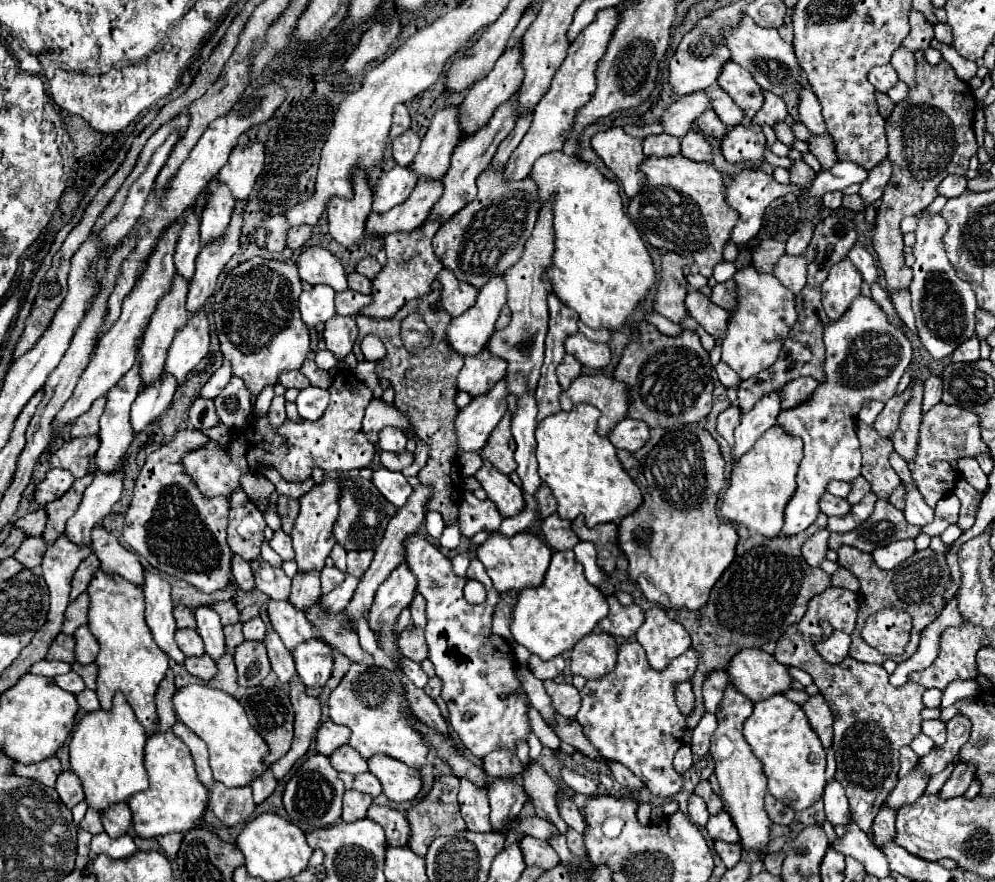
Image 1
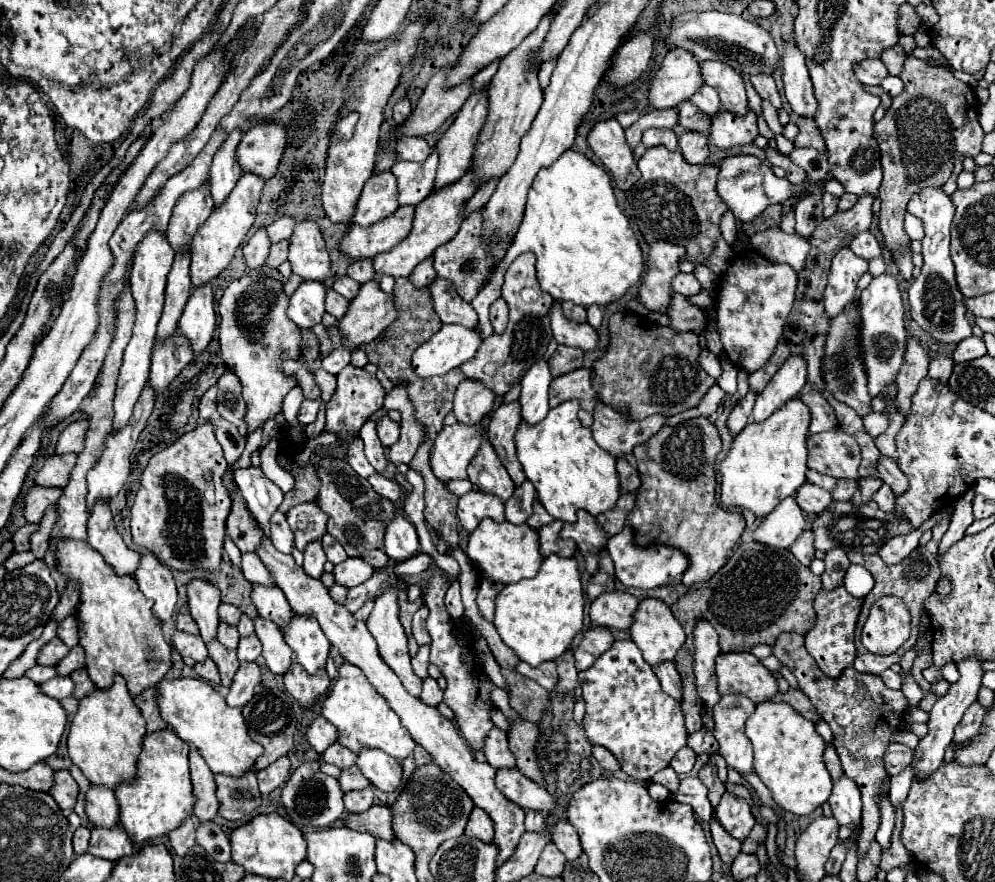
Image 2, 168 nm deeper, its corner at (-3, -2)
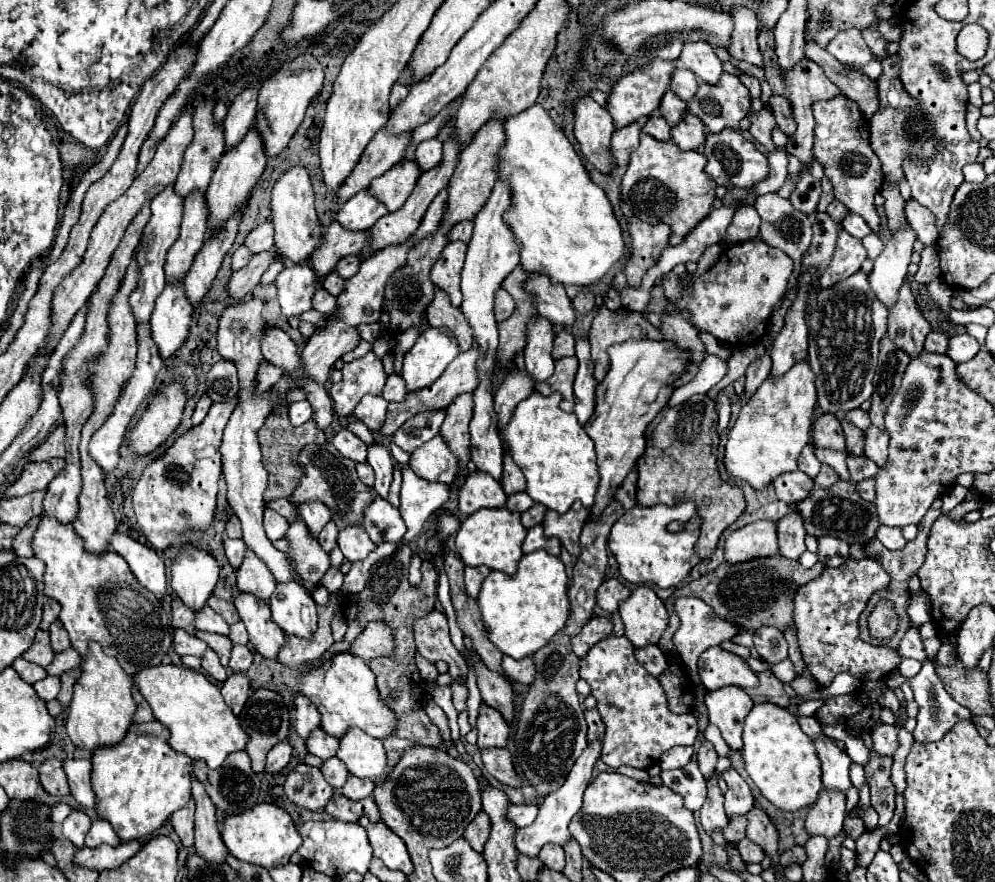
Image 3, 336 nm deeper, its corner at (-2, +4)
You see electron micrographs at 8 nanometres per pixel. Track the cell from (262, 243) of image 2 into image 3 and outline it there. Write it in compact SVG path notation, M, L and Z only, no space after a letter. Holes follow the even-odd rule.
M241 245L241 247L237 247L237 249L233 251L231 269L233 269L233 271L239 271L239 269L245 267L249 261L251 261L251 253L247 253L247 249L243 249L243 245Z

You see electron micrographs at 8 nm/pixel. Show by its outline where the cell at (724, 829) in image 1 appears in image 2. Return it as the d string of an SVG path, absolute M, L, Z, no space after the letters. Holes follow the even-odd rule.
M724 793L720 805L716 807L714 817L738 841L746 841L750 835L750 829L756 823L756 819L752 817L750 805L730 793Z

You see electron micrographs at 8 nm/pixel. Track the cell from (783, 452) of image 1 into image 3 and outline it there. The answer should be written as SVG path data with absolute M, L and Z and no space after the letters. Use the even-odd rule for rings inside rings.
M809 361L795 363L785 375L769 375L755 395L743 405L735 425L729 431L725 447L725 469L729 475L747 481L753 489L763 491L779 473L797 469L797 457L809 441L817 403L815 373Z

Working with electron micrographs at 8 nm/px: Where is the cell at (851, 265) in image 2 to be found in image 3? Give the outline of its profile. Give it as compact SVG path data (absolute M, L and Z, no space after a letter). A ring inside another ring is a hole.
M845 229L839 231L837 243L835 243L835 253L833 259L829 263L829 267L823 271L823 275L819 277L819 285L831 287L843 279L847 279L851 273L861 269L861 263L865 261L867 251L861 243L861 239L849 235Z

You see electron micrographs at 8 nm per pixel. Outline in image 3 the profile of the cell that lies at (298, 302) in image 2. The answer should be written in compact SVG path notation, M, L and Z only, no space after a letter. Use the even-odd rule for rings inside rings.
M307 263L287 265L275 279L277 299L281 313L287 317L297 317L303 311L311 309L311 297L317 289L315 273Z

